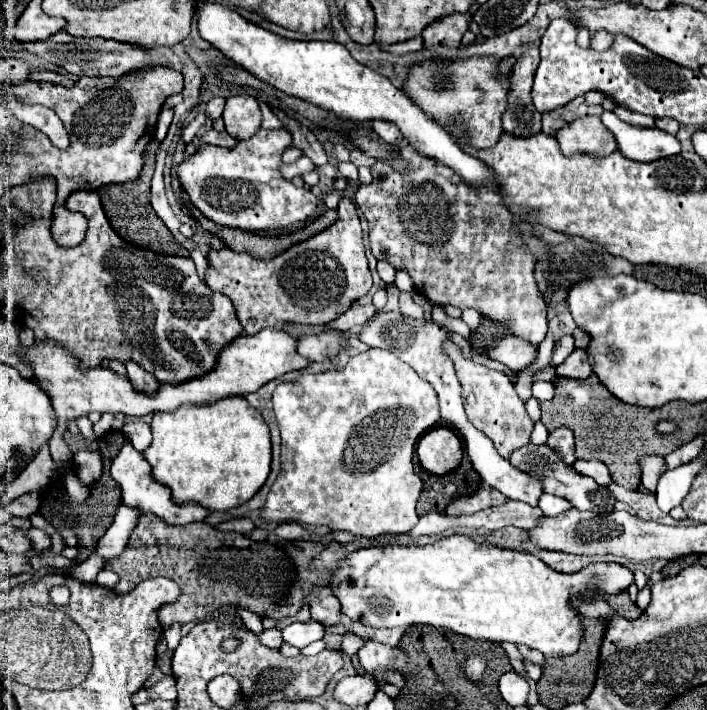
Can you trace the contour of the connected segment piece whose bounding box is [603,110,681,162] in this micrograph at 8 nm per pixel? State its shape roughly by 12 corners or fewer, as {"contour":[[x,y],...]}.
{"contour":[[609,110],[603,124],[629,160],[653,162],[681,152],[673,134],[625,124]]}

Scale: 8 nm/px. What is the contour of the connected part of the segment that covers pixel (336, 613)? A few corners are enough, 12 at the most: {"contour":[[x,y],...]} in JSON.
{"contour":[[331,588],[309,594],[311,618],[341,624],[341,604]]}

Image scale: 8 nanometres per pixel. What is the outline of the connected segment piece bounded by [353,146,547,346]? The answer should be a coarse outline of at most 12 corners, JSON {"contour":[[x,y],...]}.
{"contour":[[401,148],[353,196],[377,260],[539,346],[535,260],[495,192]]}

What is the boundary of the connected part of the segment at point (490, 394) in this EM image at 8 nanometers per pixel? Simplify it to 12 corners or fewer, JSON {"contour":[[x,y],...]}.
{"contour":[[443,344],[469,422],[507,458],[529,442],[511,380]]}

